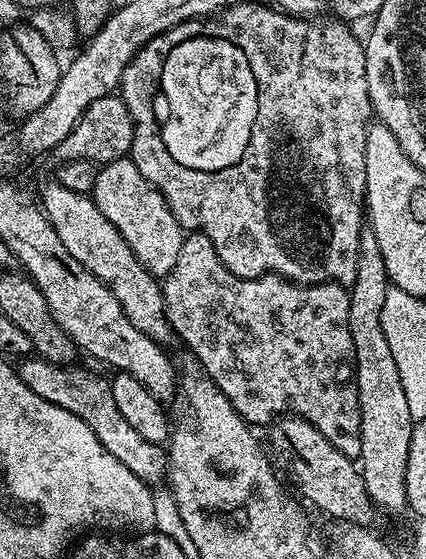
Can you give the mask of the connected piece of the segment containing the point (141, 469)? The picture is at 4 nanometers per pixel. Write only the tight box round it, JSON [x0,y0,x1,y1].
[17,357,167,485]

